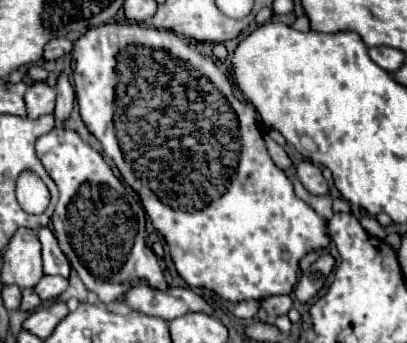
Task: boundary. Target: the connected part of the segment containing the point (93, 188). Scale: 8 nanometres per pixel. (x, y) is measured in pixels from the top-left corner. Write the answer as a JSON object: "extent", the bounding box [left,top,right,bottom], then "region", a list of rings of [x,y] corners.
{"extent":[35,125,167,303],"region":[[[55,125],[47,135],[41,135],[35,151],[59,189],[59,201],[51,217],[55,237],[85,287],[93,291],[101,303],[119,301],[127,285],[141,281],[155,289],[167,289],[159,259],[145,241],[147,215],[143,205],[139,197],[115,177],[103,155],[63,125]]]}

